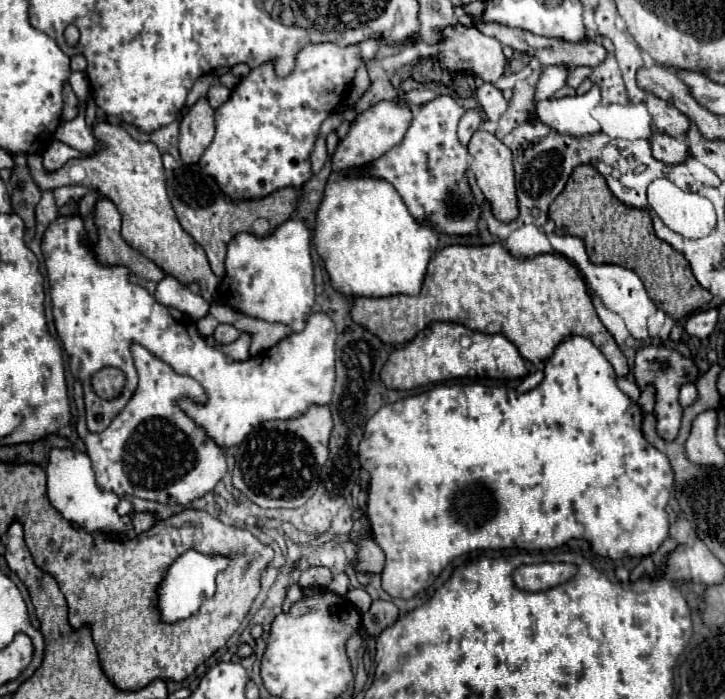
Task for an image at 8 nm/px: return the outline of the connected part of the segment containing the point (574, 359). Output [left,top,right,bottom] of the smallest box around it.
[359,336,673,598]

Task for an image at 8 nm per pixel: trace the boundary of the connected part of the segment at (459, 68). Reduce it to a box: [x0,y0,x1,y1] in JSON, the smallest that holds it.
[437,26,507,84]

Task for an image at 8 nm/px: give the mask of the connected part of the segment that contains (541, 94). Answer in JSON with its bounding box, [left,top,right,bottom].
[535,66,569,100]

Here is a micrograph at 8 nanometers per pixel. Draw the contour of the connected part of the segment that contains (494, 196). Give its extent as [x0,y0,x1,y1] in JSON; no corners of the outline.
[467,130,519,222]

